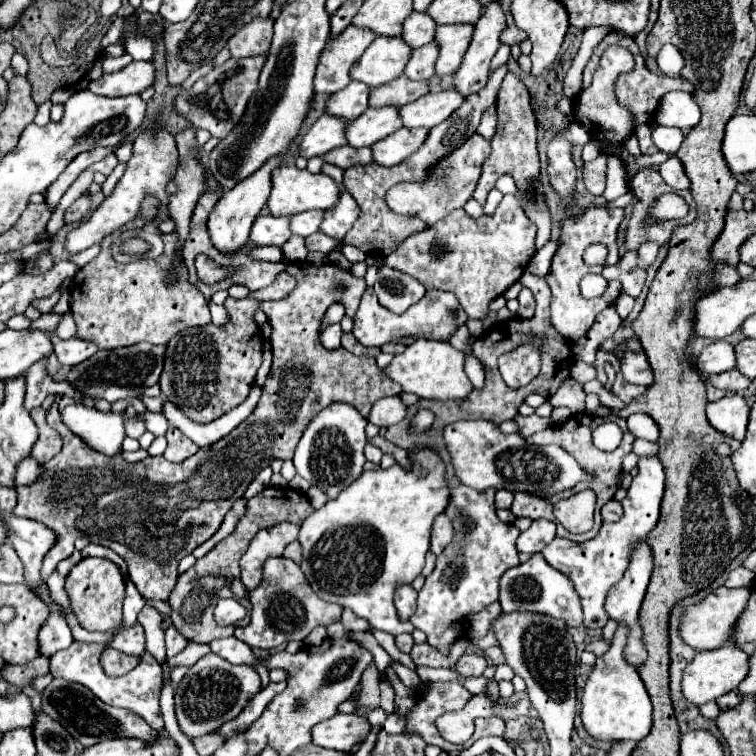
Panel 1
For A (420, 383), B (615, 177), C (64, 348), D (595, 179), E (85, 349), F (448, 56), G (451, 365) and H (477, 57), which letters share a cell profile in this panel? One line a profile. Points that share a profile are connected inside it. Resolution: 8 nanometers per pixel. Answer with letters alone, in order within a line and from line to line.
A G
B
C E
D
F
H

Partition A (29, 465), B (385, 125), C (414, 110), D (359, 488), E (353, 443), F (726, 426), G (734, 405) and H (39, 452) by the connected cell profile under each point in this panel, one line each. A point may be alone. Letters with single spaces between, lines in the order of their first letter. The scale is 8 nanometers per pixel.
A
B
C
D
E
F G
H

